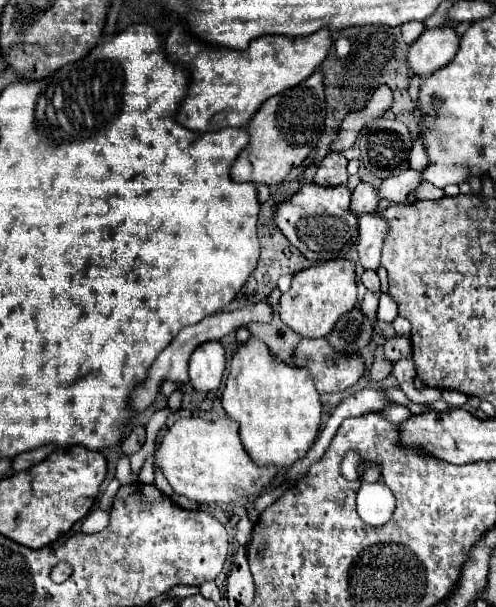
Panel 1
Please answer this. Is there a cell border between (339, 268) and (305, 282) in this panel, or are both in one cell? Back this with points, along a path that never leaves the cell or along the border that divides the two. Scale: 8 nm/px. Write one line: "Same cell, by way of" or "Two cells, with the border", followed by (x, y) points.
Same cell, by way of (321, 277)

